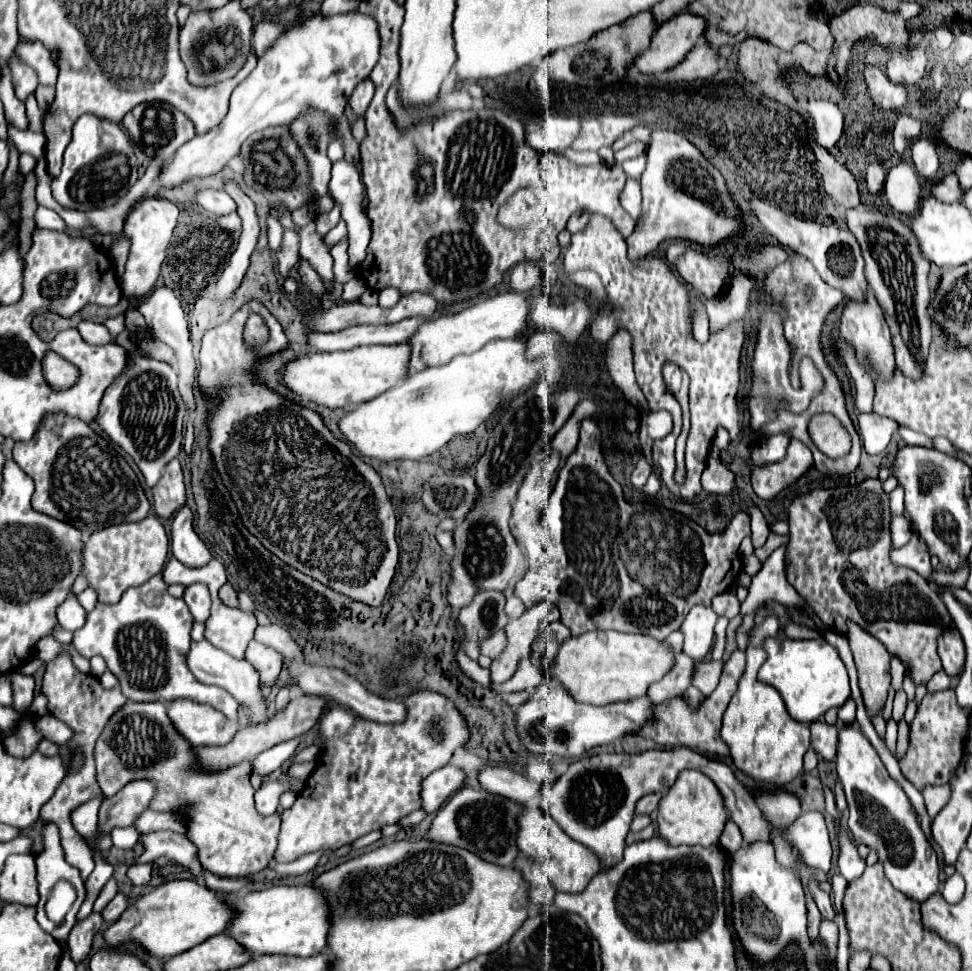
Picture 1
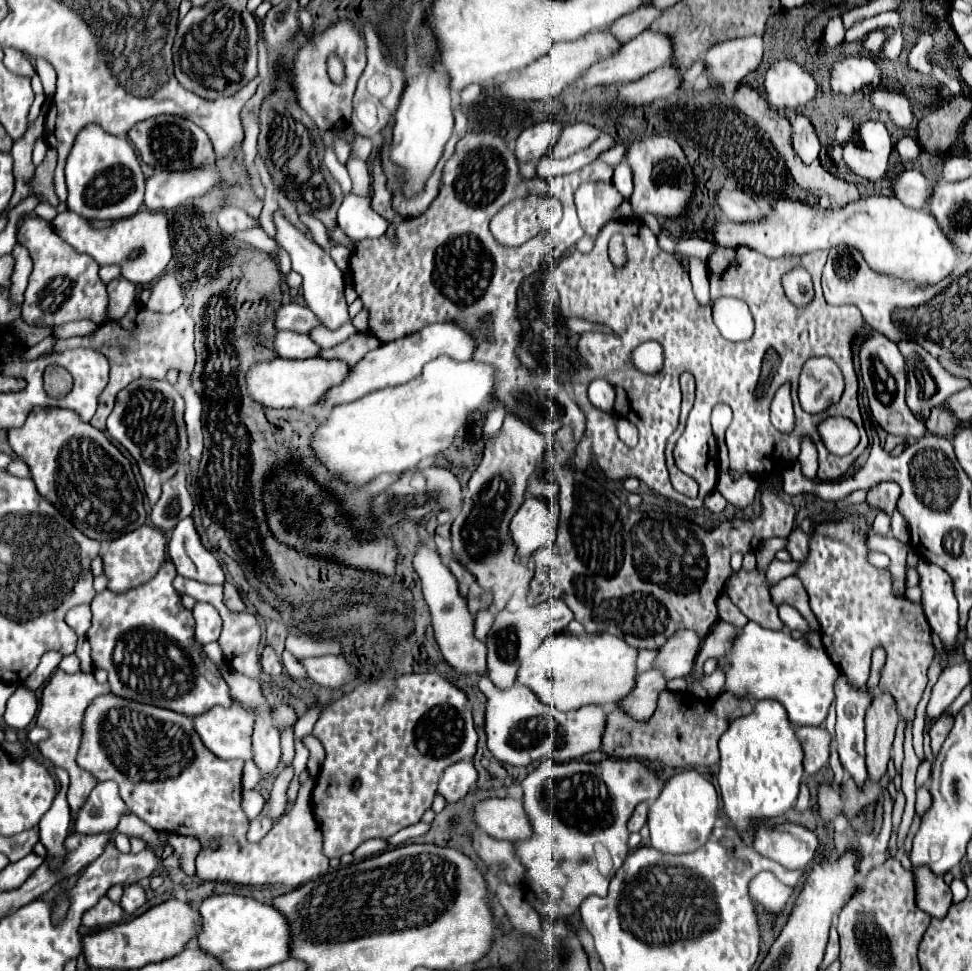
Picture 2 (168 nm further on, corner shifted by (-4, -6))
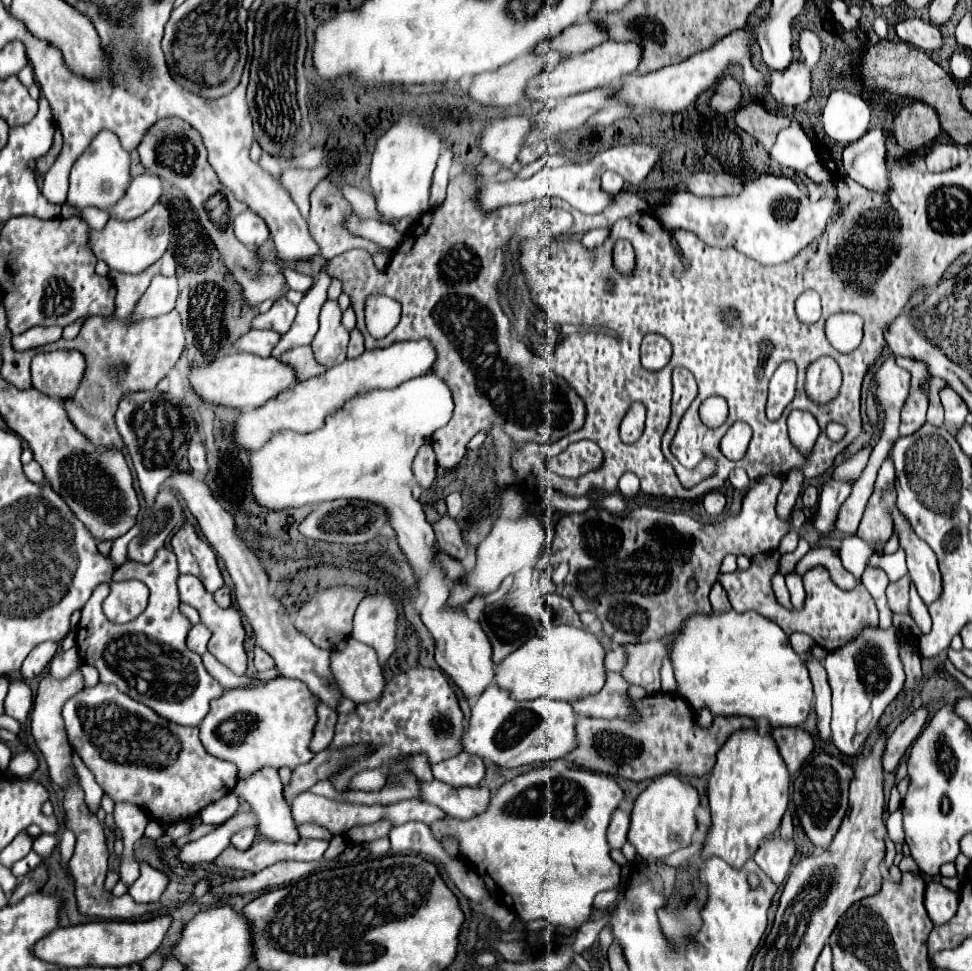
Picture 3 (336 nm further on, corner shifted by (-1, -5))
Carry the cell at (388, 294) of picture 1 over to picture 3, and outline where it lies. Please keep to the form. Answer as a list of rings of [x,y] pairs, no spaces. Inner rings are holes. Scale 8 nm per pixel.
[[[322,269],[316,285],[298,303],[298,315],[296,315],[290,331],[284,333],[280,337],[280,341],[276,343],[276,347],[272,349],[272,357],[280,357],[288,349],[312,343],[312,337],[316,335],[316,329],[318,329],[318,315],[320,315],[320,309],[324,305],[324,297],[326,297],[326,289],[328,289],[330,281],[332,279]]]

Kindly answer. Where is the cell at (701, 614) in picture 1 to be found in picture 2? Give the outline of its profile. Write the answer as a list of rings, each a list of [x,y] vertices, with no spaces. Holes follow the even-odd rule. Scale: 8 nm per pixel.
[[[695,630],[675,632],[663,646],[657,658],[657,668],[665,672],[667,680],[687,678],[695,668],[695,658],[701,650],[703,638]]]

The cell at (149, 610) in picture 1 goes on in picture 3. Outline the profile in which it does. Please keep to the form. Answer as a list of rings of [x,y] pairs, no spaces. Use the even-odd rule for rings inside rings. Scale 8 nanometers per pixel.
[[[160,549],[156,559],[148,565],[136,565],[134,561],[120,565],[112,575],[112,581],[138,579],[146,583],[150,589],[148,607],[132,623],[110,623],[102,613],[102,601],[106,599],[110,585],[98,585],[82,609],[76,647],[80,659],[98,669],[102,683],[116,685],[122,693],[144,703],[154,713],[160,713],[166,721],[182,727],[198,727],[210,709],[210,701],[218,699],[224,691],[204,669],[200,655],[186,647],[186,635],[192,623],[178,611],[178,575],[176,555],[170,549]]]

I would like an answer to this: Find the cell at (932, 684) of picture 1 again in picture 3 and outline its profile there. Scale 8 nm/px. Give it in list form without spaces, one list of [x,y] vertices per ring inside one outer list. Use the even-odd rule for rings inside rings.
[[[920,707],[906,721],[902,721],[900,727],[896,727],[892,735],[888,735],[886,747],[884,747],[884,755],[882,755],[884,771],[888,771],[888,773],[896,771],[896,767],[898,767],[900,759],[906,755],[908,747],[922,733],[922,729],[926,725],[926,719],[928,719],[928,711],[924,707]]]

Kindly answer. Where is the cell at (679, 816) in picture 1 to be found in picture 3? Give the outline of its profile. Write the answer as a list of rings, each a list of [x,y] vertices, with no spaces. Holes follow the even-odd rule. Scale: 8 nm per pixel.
[[[664,775],[662,789],[660,789],[658,781],[660,779],[656,779],[636,797],[630,813],[630,829],[628,829],[628,843],[632,843],[636,847],[636,853],[648,863],[664,859],[670,853],[678,851],[680,847],[690,845],[692,833],[696,831],[694,811],[700,805],[698,791],[690,783],[684,783],[672,775]]]

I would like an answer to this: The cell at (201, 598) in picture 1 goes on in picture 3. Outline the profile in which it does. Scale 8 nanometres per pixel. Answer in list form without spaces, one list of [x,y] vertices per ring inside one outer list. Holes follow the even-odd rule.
[[[204,623],[192,625],[192,629],[188,633],[188,649],[192,649],[198,655],[204,655],[210,637],[212,637],[212,631]]]

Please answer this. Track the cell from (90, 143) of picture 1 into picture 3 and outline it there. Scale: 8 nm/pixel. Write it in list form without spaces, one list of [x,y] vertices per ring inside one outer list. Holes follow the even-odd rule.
[[[102,131],[94,137],[92,145],[72,165],[66,203],[76,209],[86,209],[86,207],[108,209],[108,205],[114,205],[124,195],[128,181],[130,181],[130,153],[122,149],[114,133]]]

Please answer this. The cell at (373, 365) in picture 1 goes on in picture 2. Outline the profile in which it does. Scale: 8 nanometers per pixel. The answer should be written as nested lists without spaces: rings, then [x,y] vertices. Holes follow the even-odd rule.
[[[275,358],[271,362],[261,362],[247,374],[247,386],[251,398],[269,408],[293,408],[293,410],[311,410],[317,402],[325,398],[325,392],[339,382],[345,382],[349,376],[349,364],[341,360],[325,358],[307,358],[307,360],[285,360]]]

